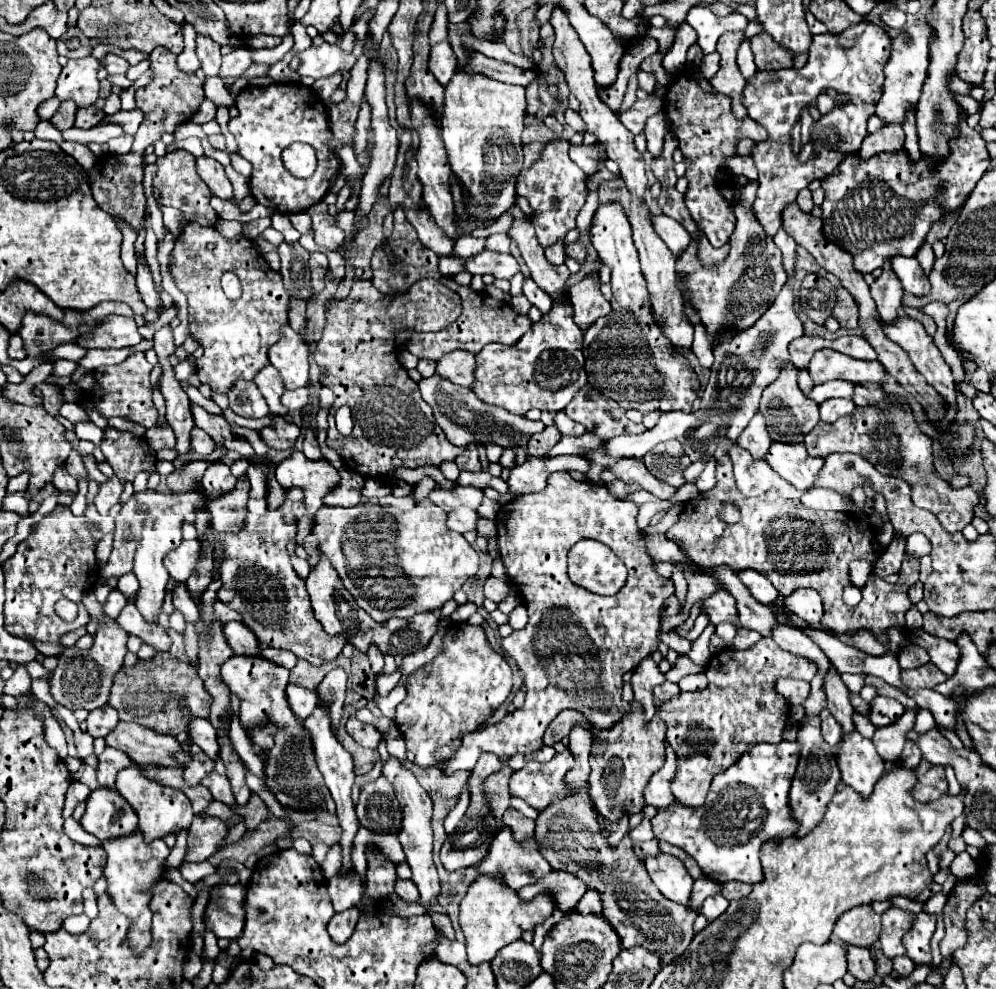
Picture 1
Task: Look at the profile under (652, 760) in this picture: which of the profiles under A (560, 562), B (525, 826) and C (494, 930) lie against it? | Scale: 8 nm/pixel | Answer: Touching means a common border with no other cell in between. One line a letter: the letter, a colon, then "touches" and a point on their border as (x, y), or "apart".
A: touches (617, 721)
B: apart
C: apart

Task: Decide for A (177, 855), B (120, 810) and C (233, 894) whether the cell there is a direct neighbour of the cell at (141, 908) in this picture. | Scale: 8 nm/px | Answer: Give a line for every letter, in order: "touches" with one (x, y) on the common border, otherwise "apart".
A: touches (167, 857)
B: touches (118, 837)
C: apart

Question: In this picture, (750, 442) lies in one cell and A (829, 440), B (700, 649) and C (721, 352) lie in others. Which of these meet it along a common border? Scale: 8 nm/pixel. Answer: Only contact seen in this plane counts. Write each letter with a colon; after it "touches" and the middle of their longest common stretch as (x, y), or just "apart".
A: apart
B: apart
C: touches (746, 426)

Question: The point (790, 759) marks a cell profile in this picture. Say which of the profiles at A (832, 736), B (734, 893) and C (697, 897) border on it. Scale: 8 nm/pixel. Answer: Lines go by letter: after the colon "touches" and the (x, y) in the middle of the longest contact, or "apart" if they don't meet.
A: apart
B: touches (737, 881)
C: touches (713, 879)

